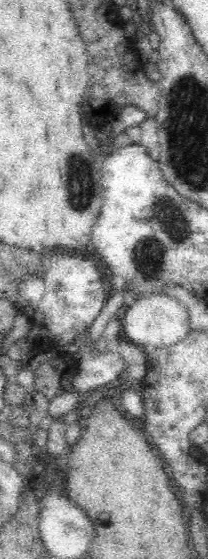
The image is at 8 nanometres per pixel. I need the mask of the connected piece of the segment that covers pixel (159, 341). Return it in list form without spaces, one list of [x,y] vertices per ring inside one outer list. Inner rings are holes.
[[[167,294],[145,296],[145,298],[131,304],[131,308],[128,308],[125,312],[121,326],[125,340],[144,351],[169,348],[177,342],[183,342],[192,331],[186,306],[178,303],[175,298],[169,297]]]

